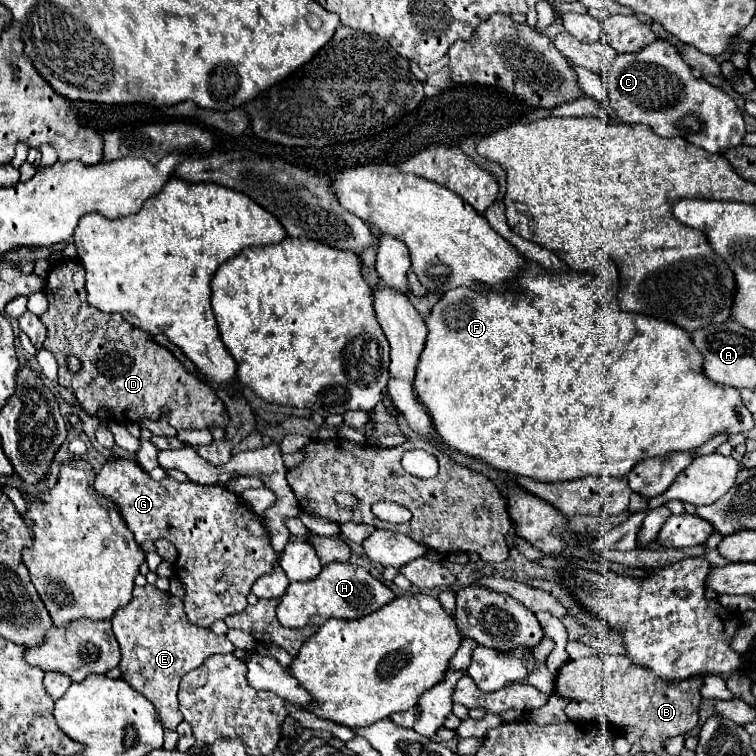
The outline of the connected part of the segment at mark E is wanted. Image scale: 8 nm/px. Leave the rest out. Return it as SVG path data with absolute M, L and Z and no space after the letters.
M150 584L144 588L136 586L132 600L120 608L110 622L120 644L118 668L122 670L122 680L142 692L156 706L166 730L176 730L176 726L184 720L176 698L182 676L198 668L212 654L228 654L236 650L226 636L212 634L208 628L192 624L180 598L160 592Z

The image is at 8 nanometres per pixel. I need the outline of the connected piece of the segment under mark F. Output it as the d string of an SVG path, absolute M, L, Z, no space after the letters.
M528 270L518 278L518 288L518 292L512 290L504 294L456 288L446 292L444 298L434 304L430 316L426 318L428 336L420 360L416 364L414 392L418 402L430 414L436 434L452 450L470 458L478 458L490 468L510 472L516 476L528 476L538 482L566 482L590 474L600 478L624 478L644 458L664 458L674 452L692 452L718 434L748 432L754 426L752 414L740 400L740 394L734 388L726 388L704 376L704 370L700 368L700 352L696 352L696 346L692 344L688 332L664 320L656 320L634 312L622 312L618 308L618 278L614 274L606 270L598 272L596 276L576 272L534 274L532 270Z

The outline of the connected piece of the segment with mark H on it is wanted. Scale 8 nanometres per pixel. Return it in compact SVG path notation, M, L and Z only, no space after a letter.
M330 562L328 566L322 568L318 578L308 582L290 582L284 596L280 598L276 614L280 624L288 628L302 628L308 624L322 626L328 618L354 620L372 614L392 600L394 600L394 592L382 582L378 582L374 576L370 576L368 570L348 562L346 564Z

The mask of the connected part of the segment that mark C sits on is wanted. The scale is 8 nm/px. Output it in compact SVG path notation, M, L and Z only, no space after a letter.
M662 40L636 52L614 56L600 72L600 78L608 88L612 108L626 124L646 124L662 138L682 136L712 154L720 152L720 148L742 144L746 136L744 118L736 102L720 88L696 78L688 64L680 60L676 48Z

